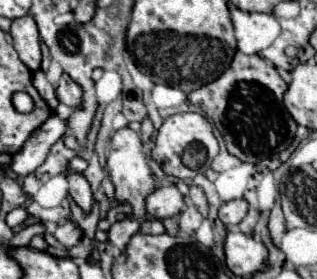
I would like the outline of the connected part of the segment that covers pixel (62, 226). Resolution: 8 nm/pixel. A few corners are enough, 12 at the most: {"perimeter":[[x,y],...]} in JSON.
{"perimeter":[[62,221],[54,237],[66,249],[80,243],[82,231],[72,221]]}

